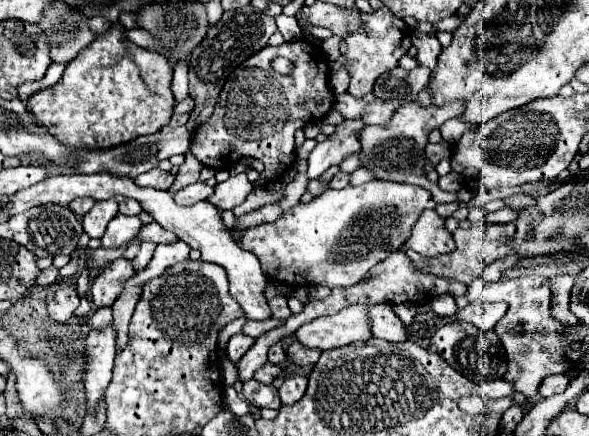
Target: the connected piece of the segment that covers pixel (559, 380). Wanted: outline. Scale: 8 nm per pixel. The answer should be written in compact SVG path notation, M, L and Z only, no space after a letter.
M551 375L539 385L539 395L541 397L551 397L555 393L563 393L569 385L569 379L565 375Z

